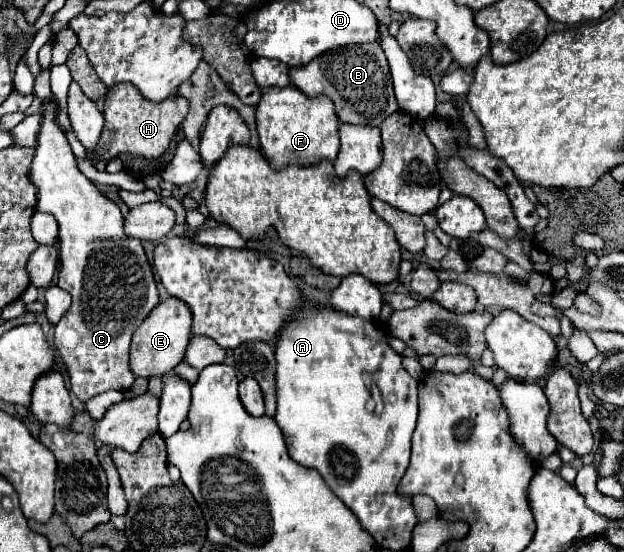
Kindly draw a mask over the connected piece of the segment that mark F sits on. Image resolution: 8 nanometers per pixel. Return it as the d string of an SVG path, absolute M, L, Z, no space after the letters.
M270 87L262 91L256 105L256 129L260 137L260 147L270 167L282 171L288 165L318 165L320 161L334 161L340 149L338 139L338 117L334 113L334 103L322 97L306 97L300 89Z

